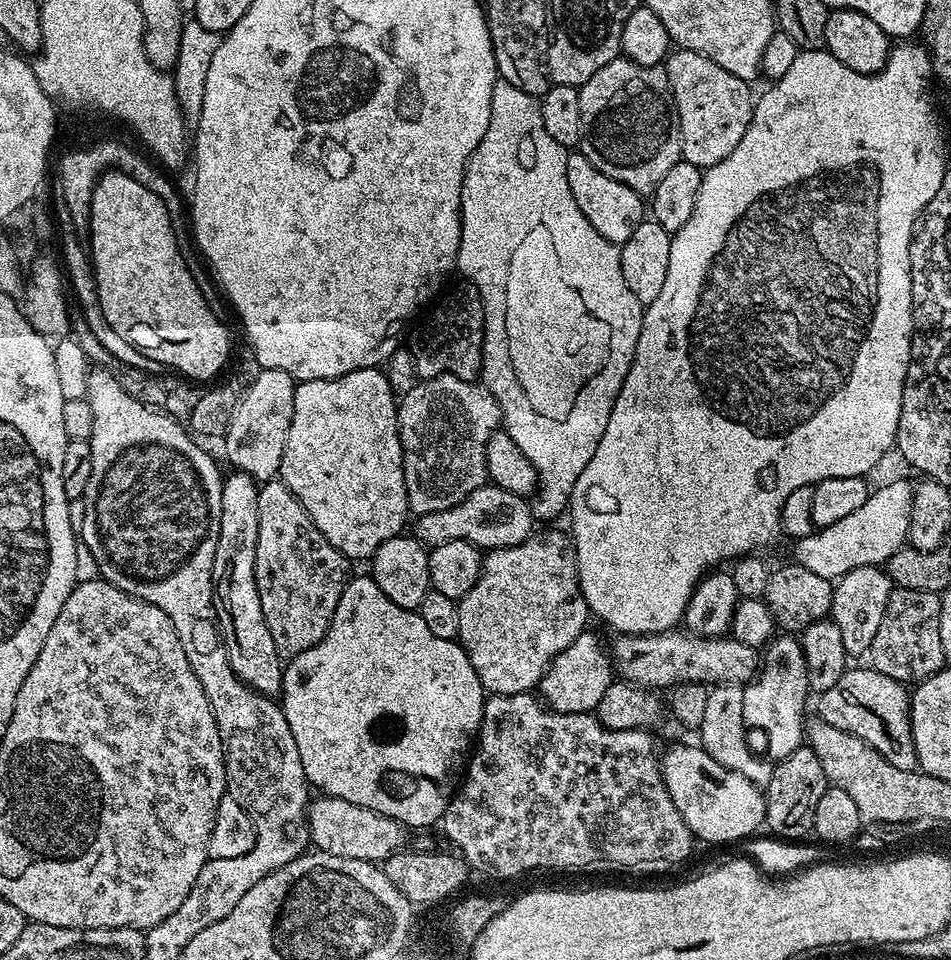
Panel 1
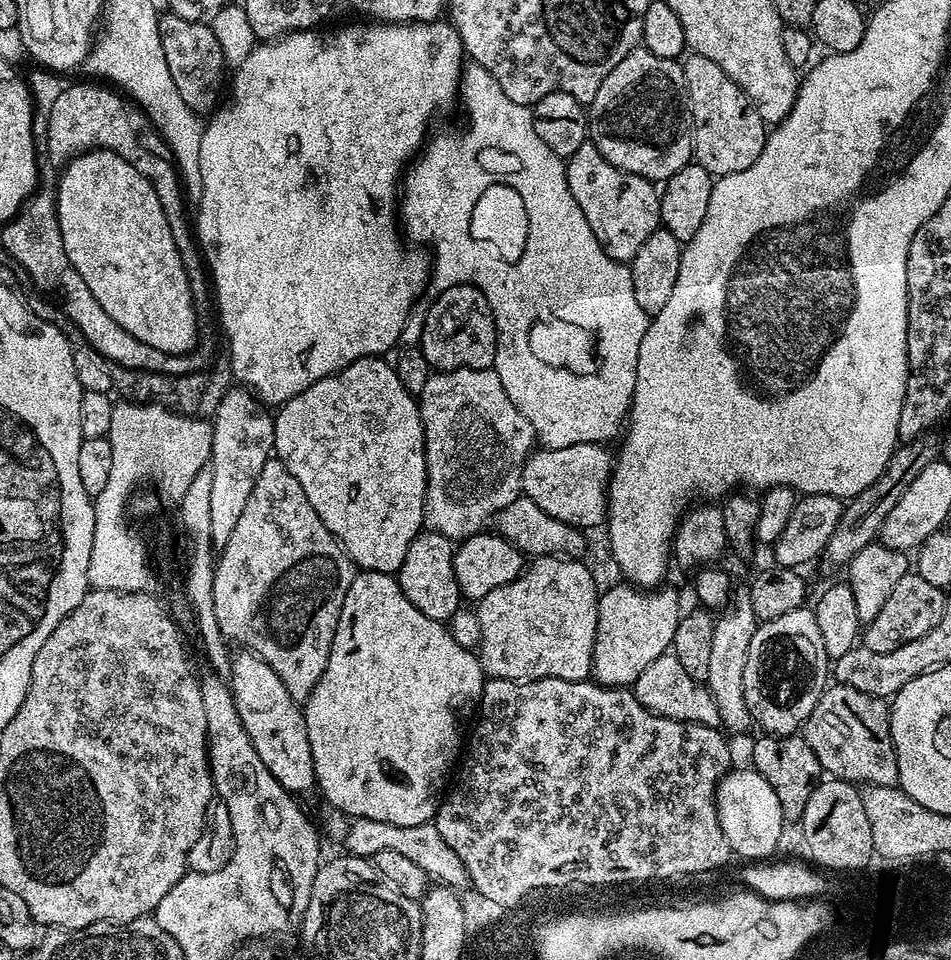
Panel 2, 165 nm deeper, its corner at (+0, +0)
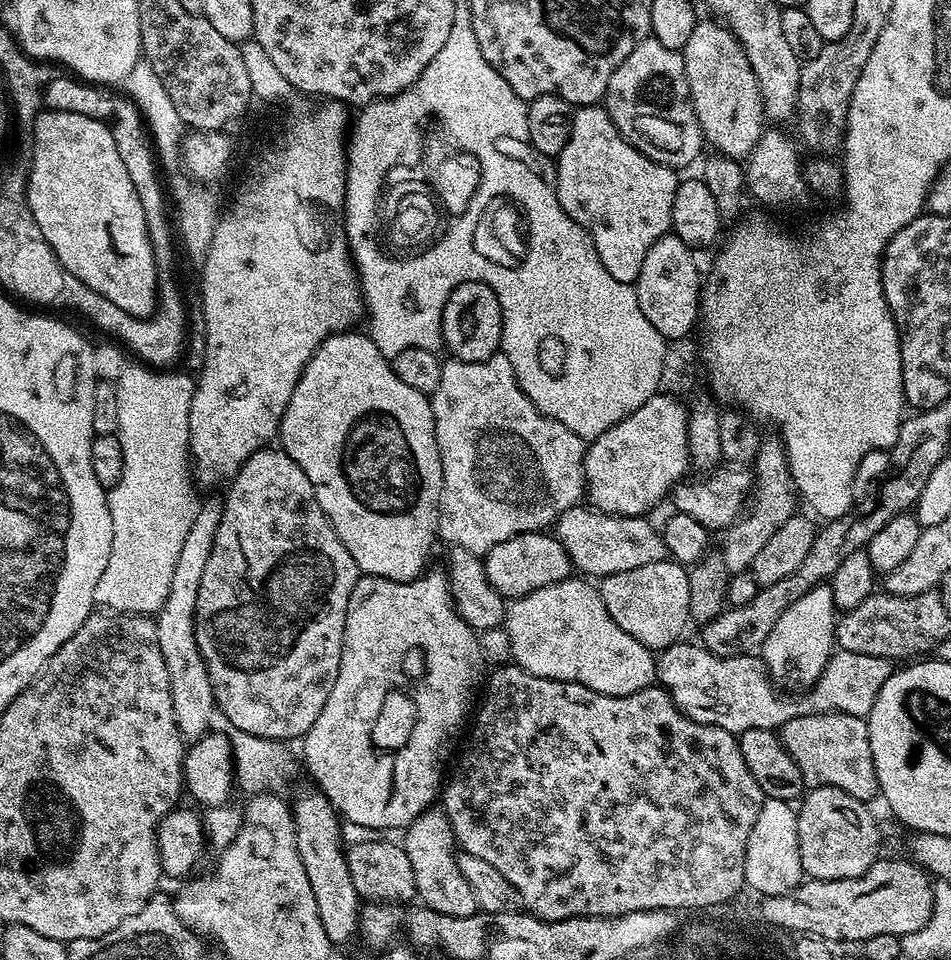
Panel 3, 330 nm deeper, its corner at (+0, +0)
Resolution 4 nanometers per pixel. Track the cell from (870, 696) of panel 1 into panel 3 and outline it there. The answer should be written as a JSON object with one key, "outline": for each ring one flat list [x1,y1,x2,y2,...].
{"outline":[[845,712,795,716,785,722,778,735,790,758,798,762,798,770,802,770,802,778,809,789,837,788,865,802,872,802,880,796,880,783,874,766,874,754,870,750,865,717]]}

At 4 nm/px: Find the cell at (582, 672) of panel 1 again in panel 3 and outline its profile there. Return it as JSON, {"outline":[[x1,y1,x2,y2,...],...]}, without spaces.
{"outline":[[671,558,650,562,646,566,638,566,638,570,622,570,603,577,598,584,600,597,602,602,606,602,606,610,610,610,610,618,614,618,626,634,638,638,638,642,648,648,663,650,677,643,683,637,680,635,684,627,690,624,688,573,685,565]]}

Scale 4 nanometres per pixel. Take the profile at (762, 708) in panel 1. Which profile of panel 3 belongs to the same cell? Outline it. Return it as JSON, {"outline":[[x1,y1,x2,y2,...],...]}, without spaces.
{"outline":[[821,586,798,598,798,602,794,602,794,606,790,606,790,610,786,610,782,618,778,618,778,622,774,622,774,630,770,630,766,642,758,650,758,655,764,661,768,675,781,689,811,688,822,674,828,659,832,657,837,619,838,609,832,600,832,589]]}

